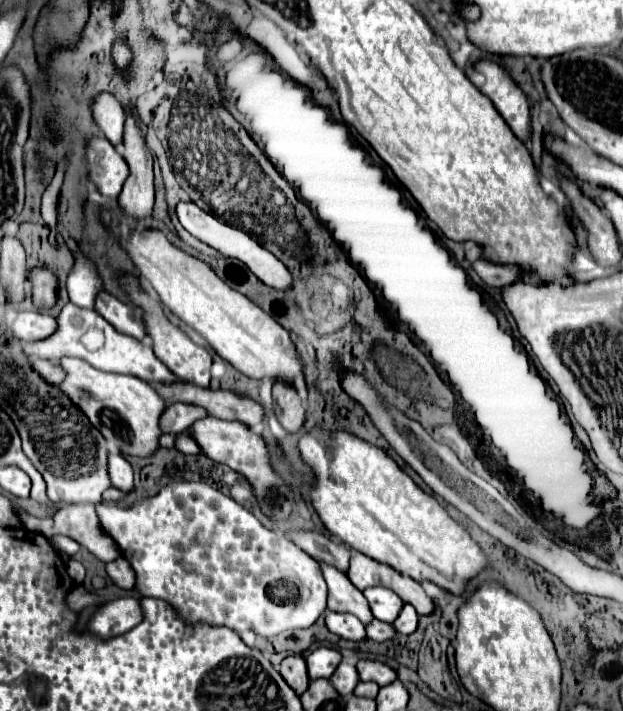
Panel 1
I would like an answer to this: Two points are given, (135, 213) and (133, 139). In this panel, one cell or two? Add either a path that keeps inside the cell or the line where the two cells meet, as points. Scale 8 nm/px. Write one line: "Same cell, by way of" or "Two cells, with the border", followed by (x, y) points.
Same cell, by way of (142, 195)

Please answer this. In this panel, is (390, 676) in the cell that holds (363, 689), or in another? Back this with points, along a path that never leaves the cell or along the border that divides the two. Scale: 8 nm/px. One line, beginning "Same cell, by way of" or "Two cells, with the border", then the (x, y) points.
Two cells, with the border (359, 680), (377, 683), (381, 688)

